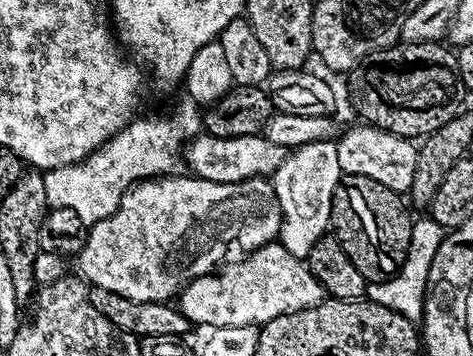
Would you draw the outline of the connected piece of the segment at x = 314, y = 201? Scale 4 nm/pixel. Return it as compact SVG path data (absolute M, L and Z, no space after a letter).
M332 140L309 142L294 148L285 162L274 171L271 184L281 208L281 232L279 243L291 251L291 255L308 258L311 247L330 228L329 216L335 187L342 179L339 155Z

